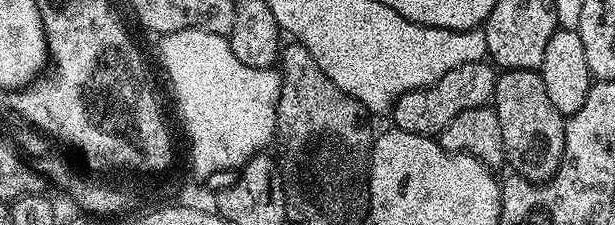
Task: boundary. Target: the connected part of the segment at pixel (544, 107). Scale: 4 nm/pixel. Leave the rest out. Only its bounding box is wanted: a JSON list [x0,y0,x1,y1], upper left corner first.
[491,70,565,182]

